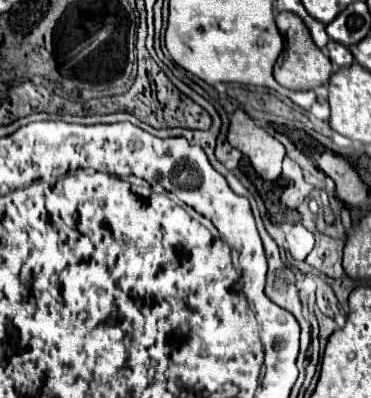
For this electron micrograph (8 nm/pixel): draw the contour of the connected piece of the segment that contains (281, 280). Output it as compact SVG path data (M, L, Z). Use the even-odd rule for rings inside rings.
M264 245L266 249L266 259L268 259L268 277L266 277L266 295L270 301L274 301L276 305L280 305L282 309L290 311L296 321L300 323L302 329L302 339L300 339L300 349L302 349L302 357L310 345L310 323L306 321L306 317L302 315L302 305L298 299L298 291L296 291L296 279L294 273L284 265L284 261L278 255L278 245Z

